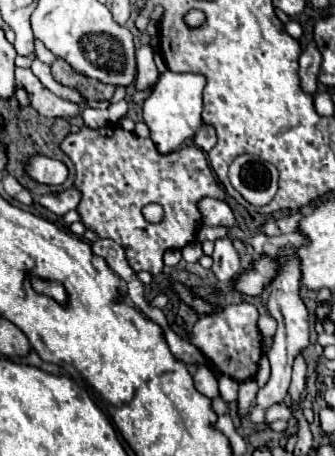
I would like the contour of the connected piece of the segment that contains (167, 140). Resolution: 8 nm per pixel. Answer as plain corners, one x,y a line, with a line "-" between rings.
165,70
153,94
143,104
143,122
151,130
151,140
155,142
155,148
159,154
171,154
185,146
189,138
197,134
201,124
201,112
203,112
203,98
201,92
205,88
205,78
201,74
175,74
171,70

